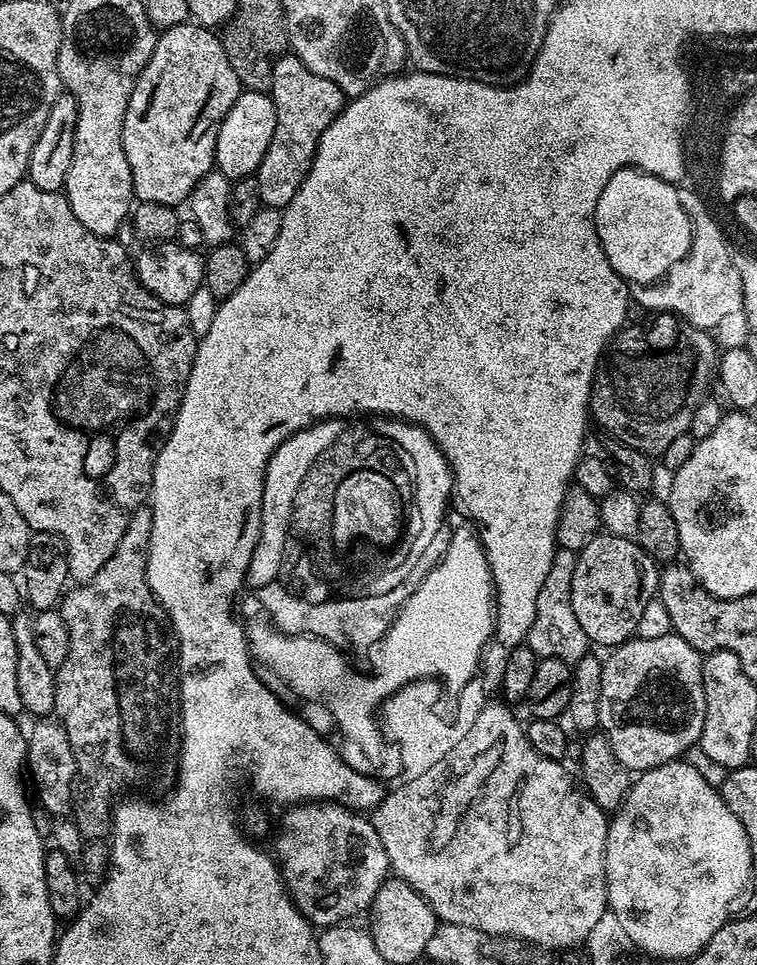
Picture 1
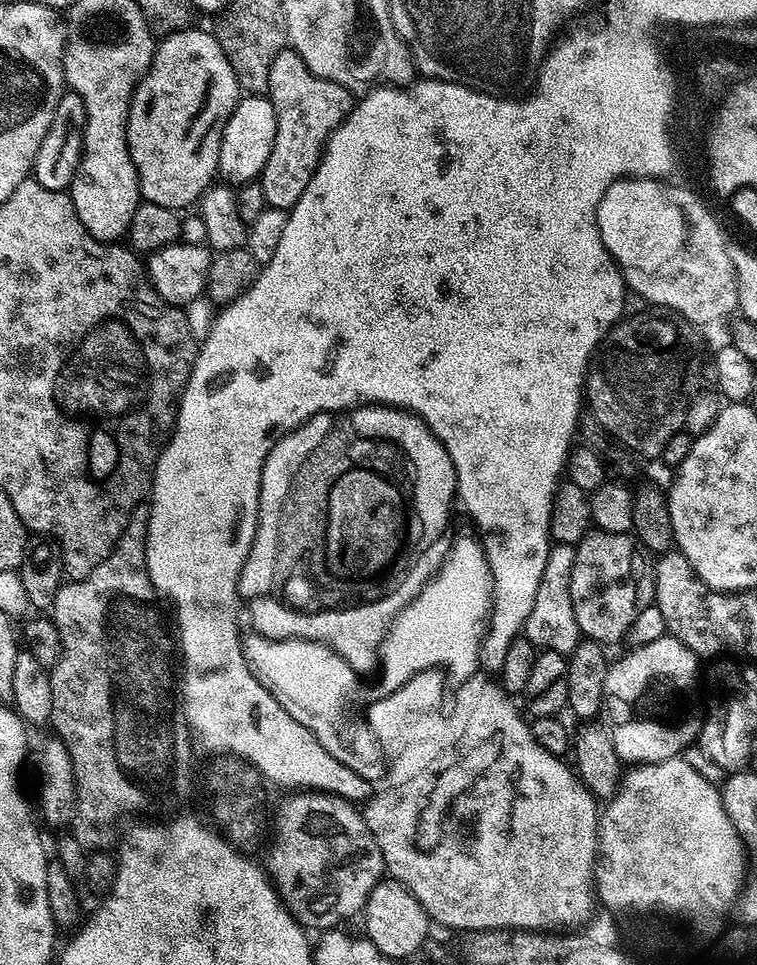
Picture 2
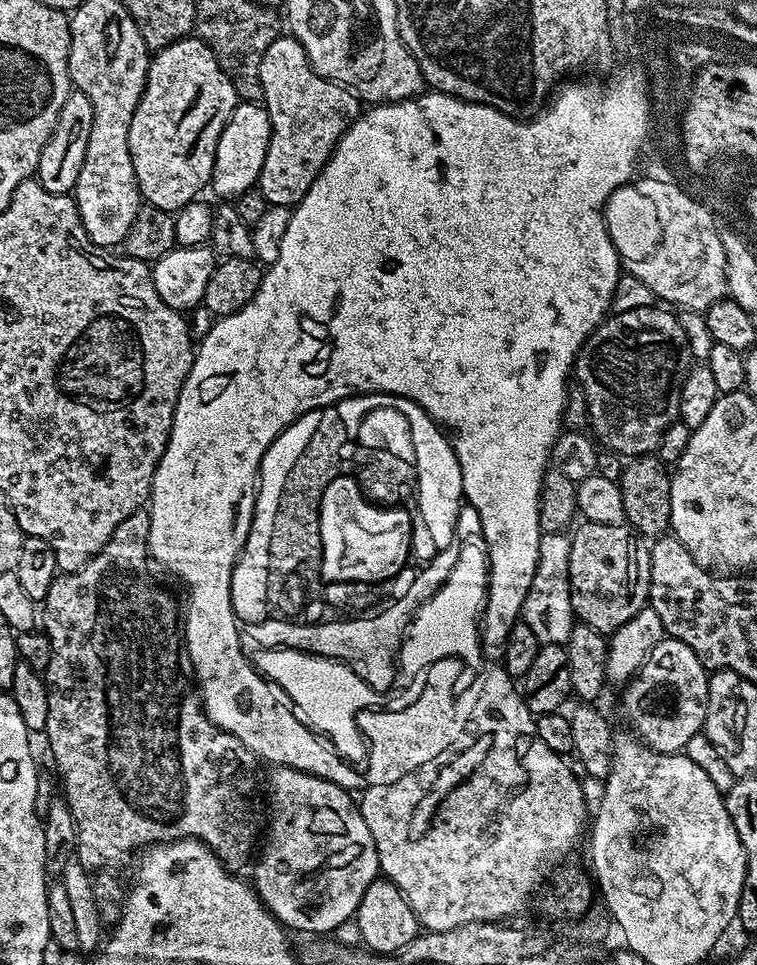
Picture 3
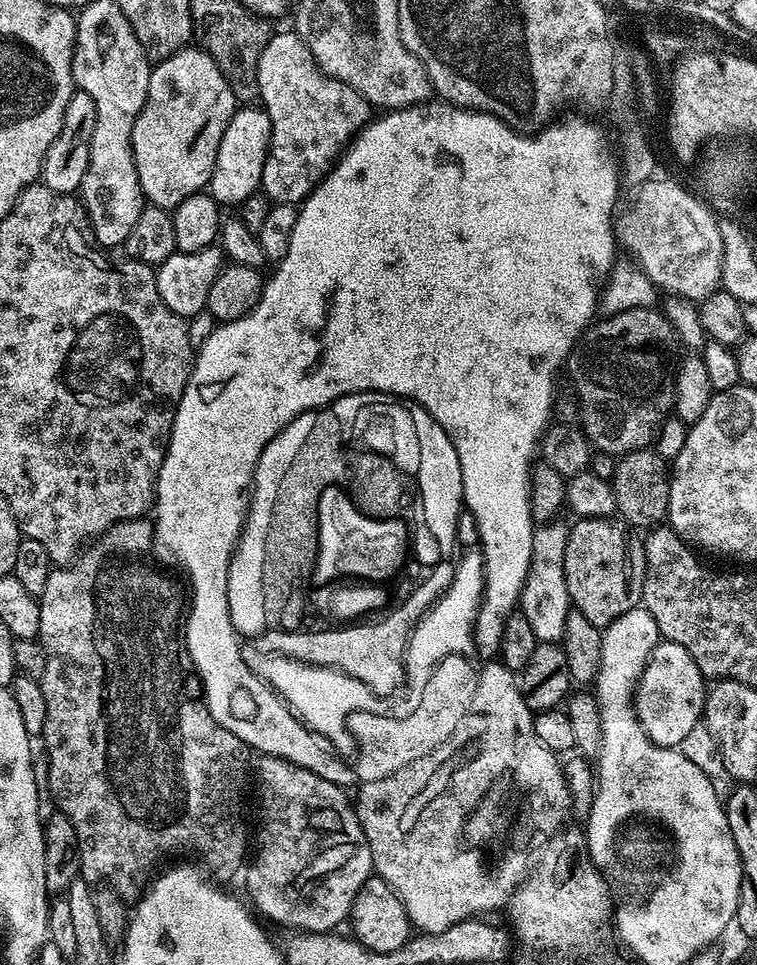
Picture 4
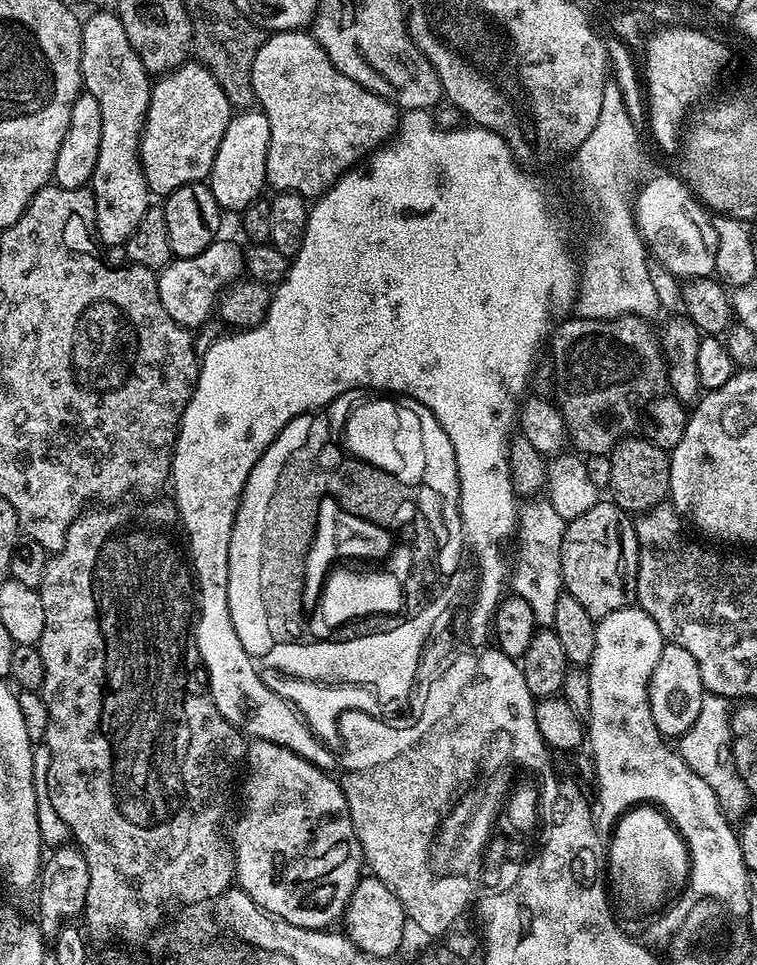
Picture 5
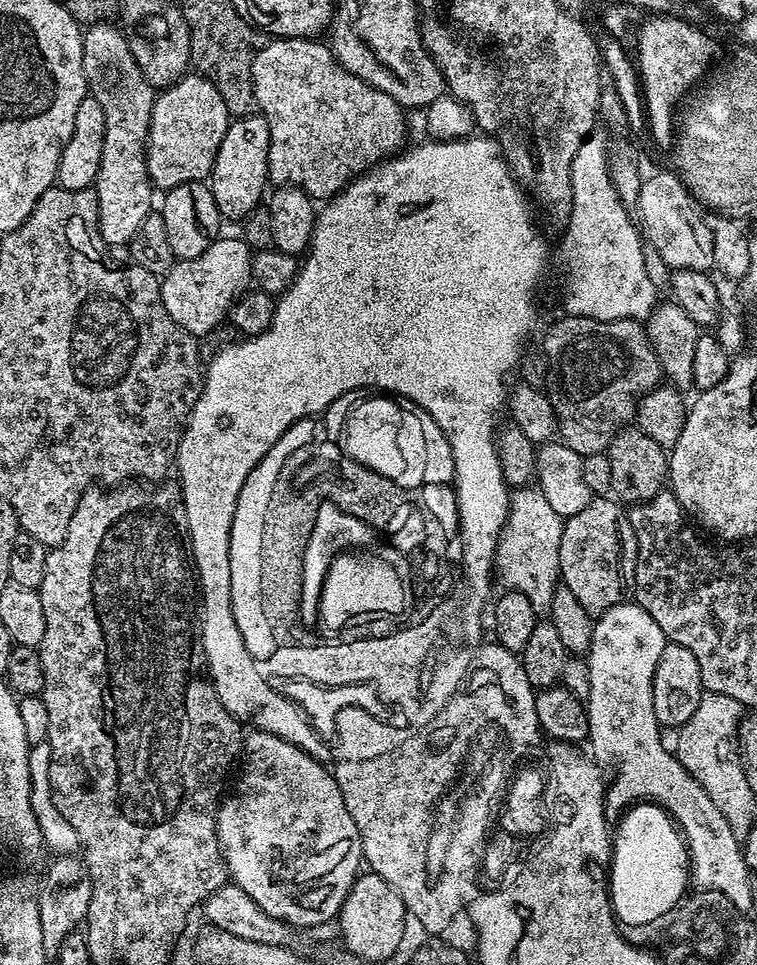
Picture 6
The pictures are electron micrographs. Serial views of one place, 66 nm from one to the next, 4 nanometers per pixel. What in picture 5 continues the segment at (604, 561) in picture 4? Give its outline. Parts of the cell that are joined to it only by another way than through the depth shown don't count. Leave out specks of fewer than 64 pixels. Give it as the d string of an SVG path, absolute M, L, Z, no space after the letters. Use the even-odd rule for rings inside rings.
M601 499L586 514L567 521L562 538L562 578L564 590L573 596L595 621L633 603L640 554L636 546L634 520L611 499Z

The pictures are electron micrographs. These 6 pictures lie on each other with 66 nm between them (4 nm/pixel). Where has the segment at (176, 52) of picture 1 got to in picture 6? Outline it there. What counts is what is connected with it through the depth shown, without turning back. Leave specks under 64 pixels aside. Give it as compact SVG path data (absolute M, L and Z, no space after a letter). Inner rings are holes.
M189 74L163 89L152 101L152 117L148 131L148 177L157 189L167 190L174 186L182 186L195 180L204 182L211 177L212 167L218 154L218 146L222 146L222 138L226 138L226 130L230 117L226 110L226 102L222 102L222 94L205 76Z

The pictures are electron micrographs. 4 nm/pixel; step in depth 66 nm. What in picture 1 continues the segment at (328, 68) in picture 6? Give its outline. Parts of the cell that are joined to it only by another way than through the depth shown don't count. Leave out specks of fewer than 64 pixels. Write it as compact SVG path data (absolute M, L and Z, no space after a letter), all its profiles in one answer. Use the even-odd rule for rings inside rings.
M285 54L272 66L270 95L276 111L274 138L255 170L260 203L265 208L285 209L298 194L306 174L312 168L316 147L322 134L344 111L346 97L330 78L311 72L294 54Z

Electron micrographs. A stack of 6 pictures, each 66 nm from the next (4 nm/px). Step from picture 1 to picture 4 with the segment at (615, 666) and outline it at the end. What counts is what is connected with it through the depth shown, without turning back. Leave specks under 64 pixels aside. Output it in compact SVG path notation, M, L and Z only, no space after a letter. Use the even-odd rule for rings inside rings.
M661 639L650 654L648 665L640 675L640 683L636 685L636 716L640 719L642 730L646 730L655 744L663 748L679 748L682 738L686 738L686 734L701 723L705 695L706 678L698 670L698 662L690 658L690 650Z

